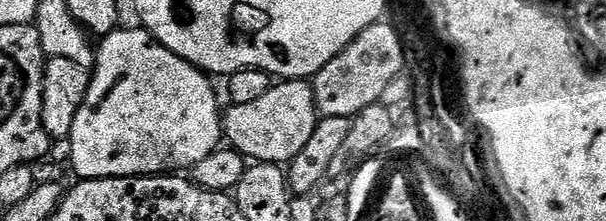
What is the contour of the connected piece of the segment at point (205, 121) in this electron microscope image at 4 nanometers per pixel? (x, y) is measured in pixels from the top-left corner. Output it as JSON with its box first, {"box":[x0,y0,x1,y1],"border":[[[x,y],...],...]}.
{"box":[71,28,225,180],"border":[[[117,28],[102,39],[91,74],[91,87],[71,129],[71,166],[83,180],[190,171],[214,150],[220,149],[225,138],[224,115],[221,110],[219,114],[219,98],[211,87],[212,79],[193,64],[181,60],[181,56],[169,52],[169,48],[161,45],[145,28],[123,29]]]}

